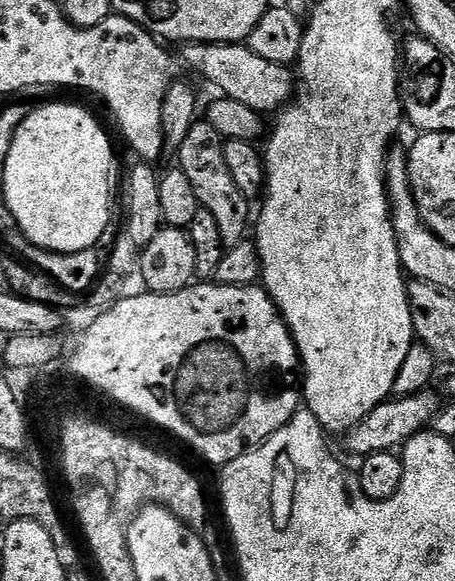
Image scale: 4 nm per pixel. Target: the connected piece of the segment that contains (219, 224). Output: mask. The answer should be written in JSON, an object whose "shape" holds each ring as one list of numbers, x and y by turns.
{"shape":[[195,122,192,130,188,130,188,138,176,150,177,167,184,174,188,174,188,182,192,182,192,190,196,190,196,198,199,205,212,218,216,218,216,235,223,240,226,248,234,248,247,239,246,223,251,223,251,201,242,193,242,188,236,186,234,175,230,173,230,167,226,161,226,149,224,141,212,126,205,122]]}

